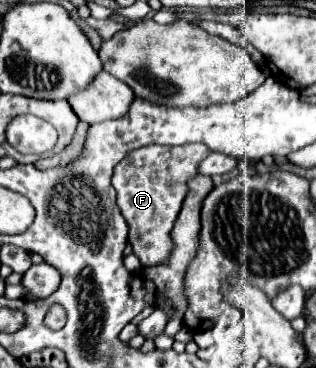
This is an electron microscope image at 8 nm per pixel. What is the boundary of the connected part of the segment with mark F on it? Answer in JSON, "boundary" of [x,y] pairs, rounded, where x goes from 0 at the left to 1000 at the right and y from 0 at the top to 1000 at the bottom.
{"boundary":[[[582,391],[582,397],[456,397],[418,408],[386,440],[367,446],[354,505],[373,522],[373,560],[411,614],[418,685],[443,701],[449,728],[519,717],[544,690],[544,614],[576,565],[589,533],[589,495],[627,473],[620,446],[665,408],[646,391]]]}

